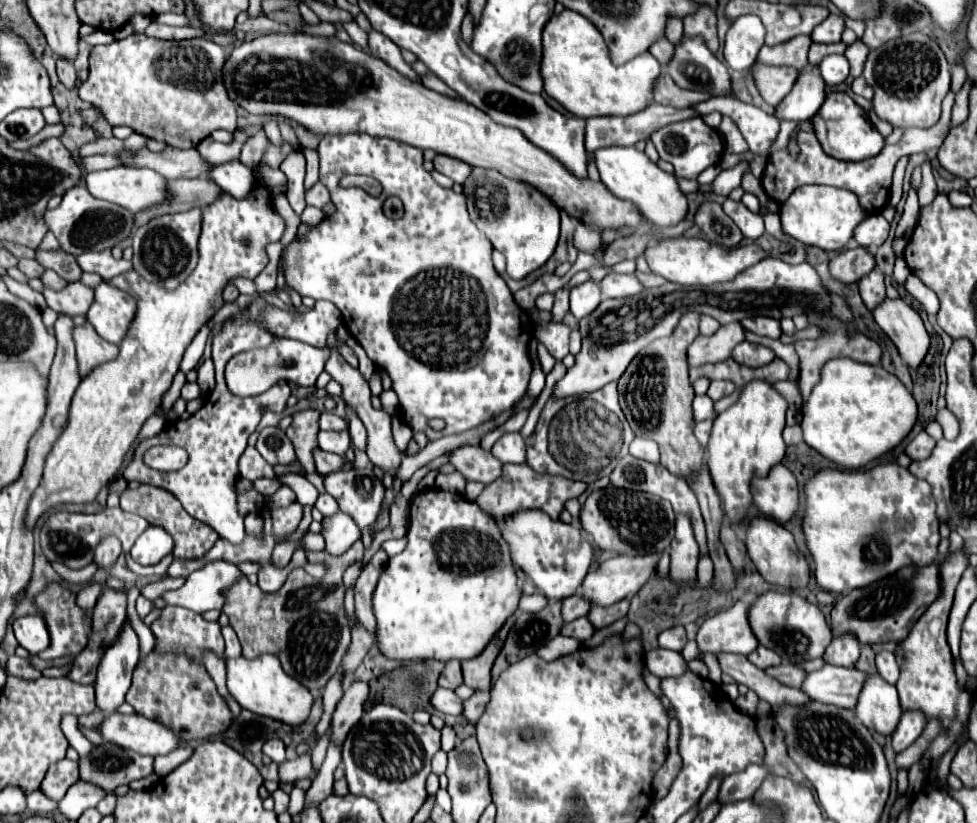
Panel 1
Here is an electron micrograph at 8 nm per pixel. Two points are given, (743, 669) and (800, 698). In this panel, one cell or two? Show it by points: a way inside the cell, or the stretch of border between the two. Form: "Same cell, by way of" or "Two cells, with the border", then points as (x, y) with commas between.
Same cell, by way of (770, 691)

